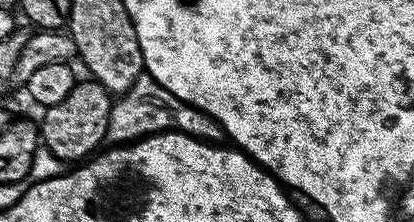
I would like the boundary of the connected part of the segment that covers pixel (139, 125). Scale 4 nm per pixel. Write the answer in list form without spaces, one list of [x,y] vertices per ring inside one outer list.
[[[146,72],[139,74],[130,89],[112,103],[107,141],[112,144],[127,144],[150,134],[161,134],[163,130],[177,130],[214,143],[219,143],[225,137],[224,129],[209,114],[178,100],[174,92],[167,93],[166,88],[162,88],[162,84],[158,84],[158,80],[154,80]]]

